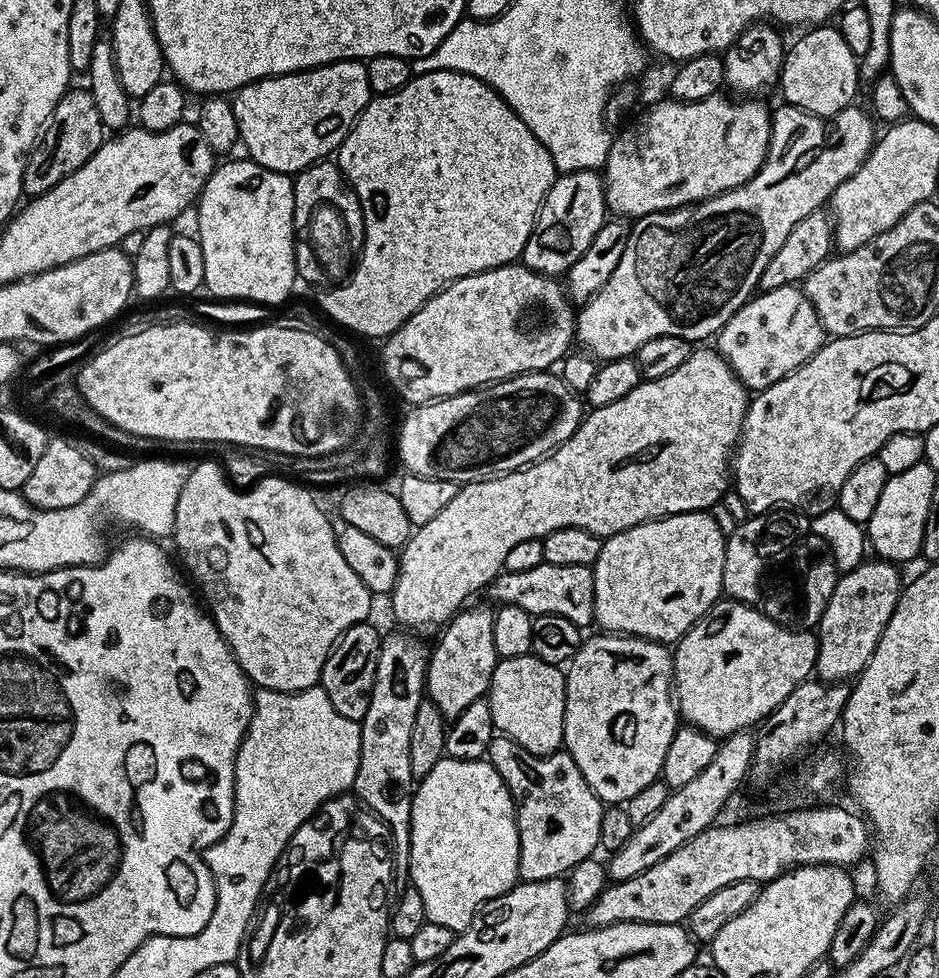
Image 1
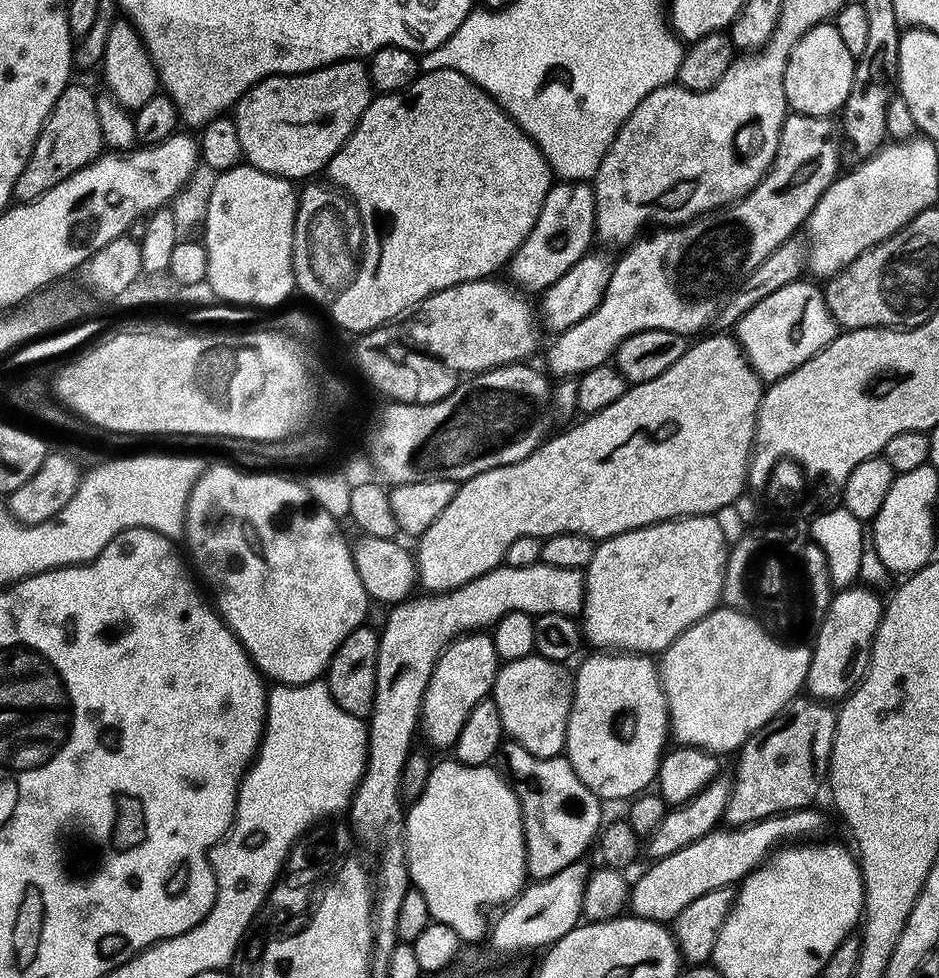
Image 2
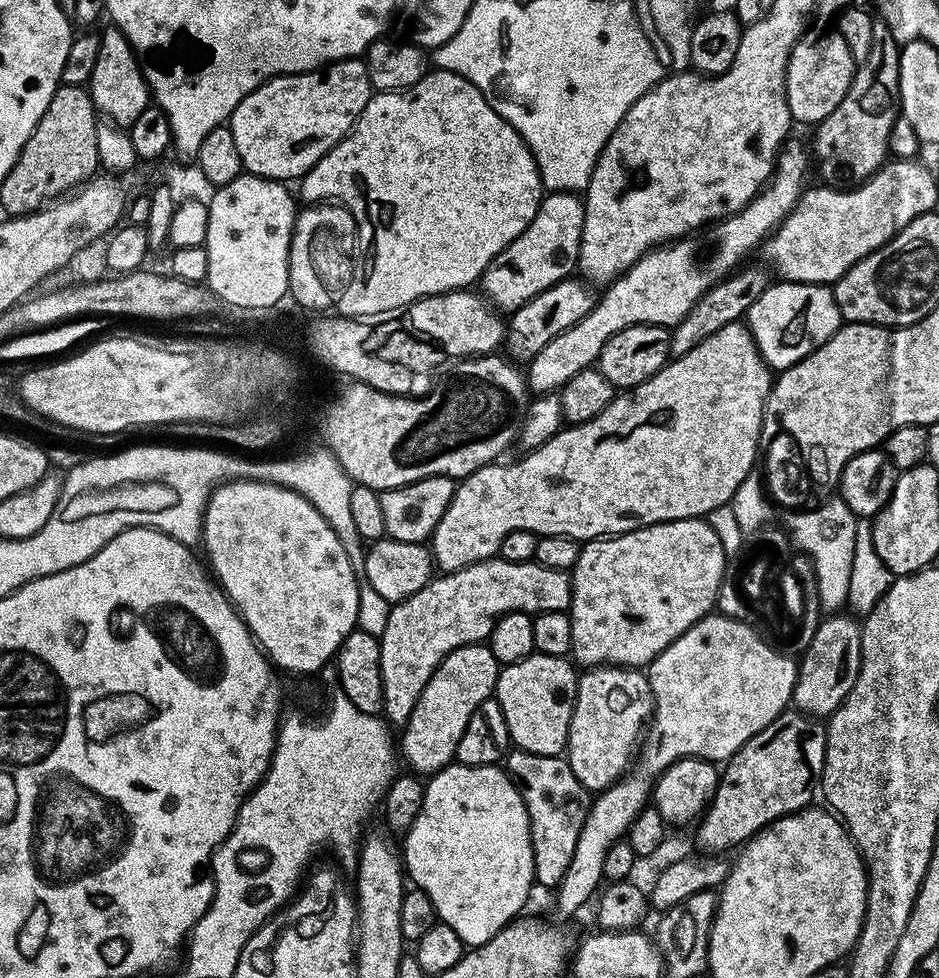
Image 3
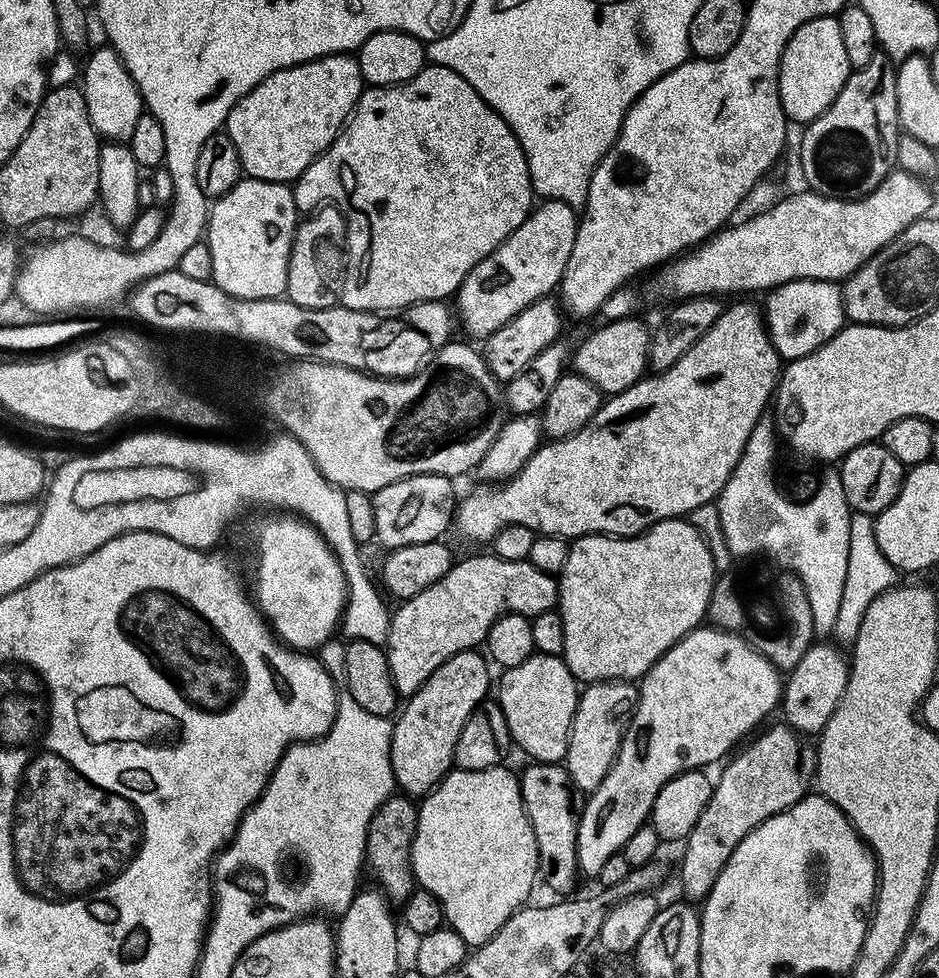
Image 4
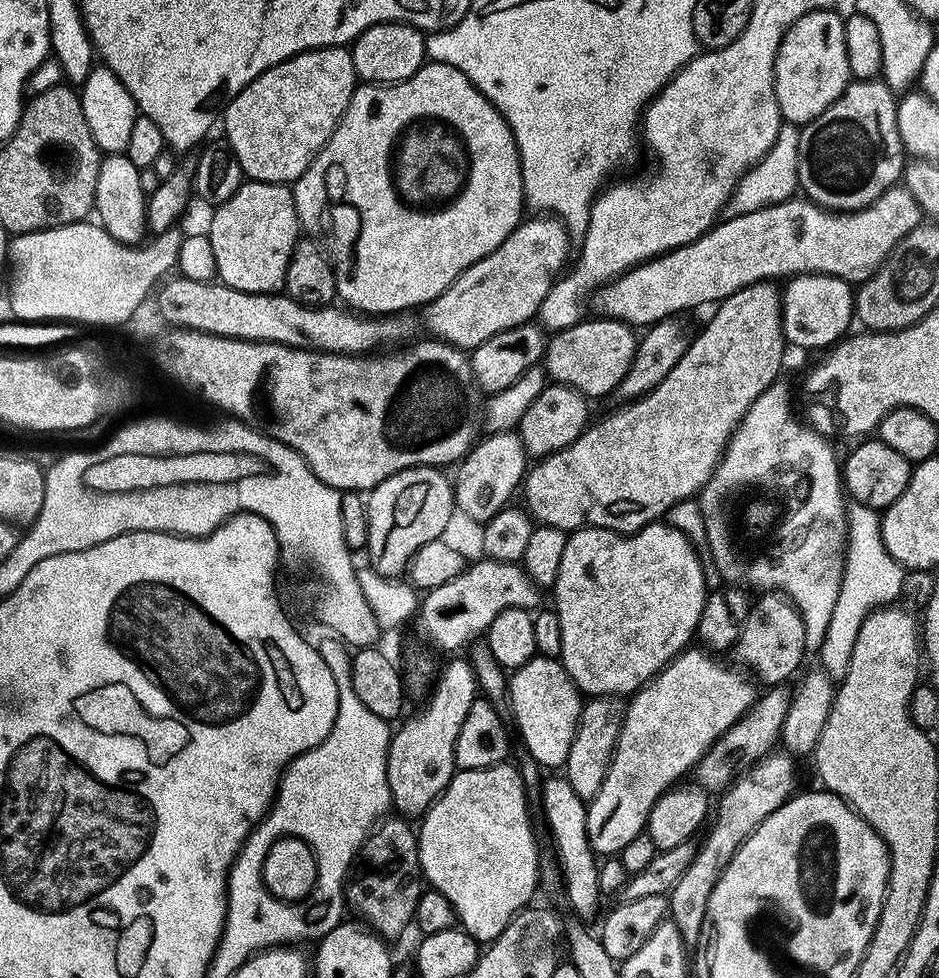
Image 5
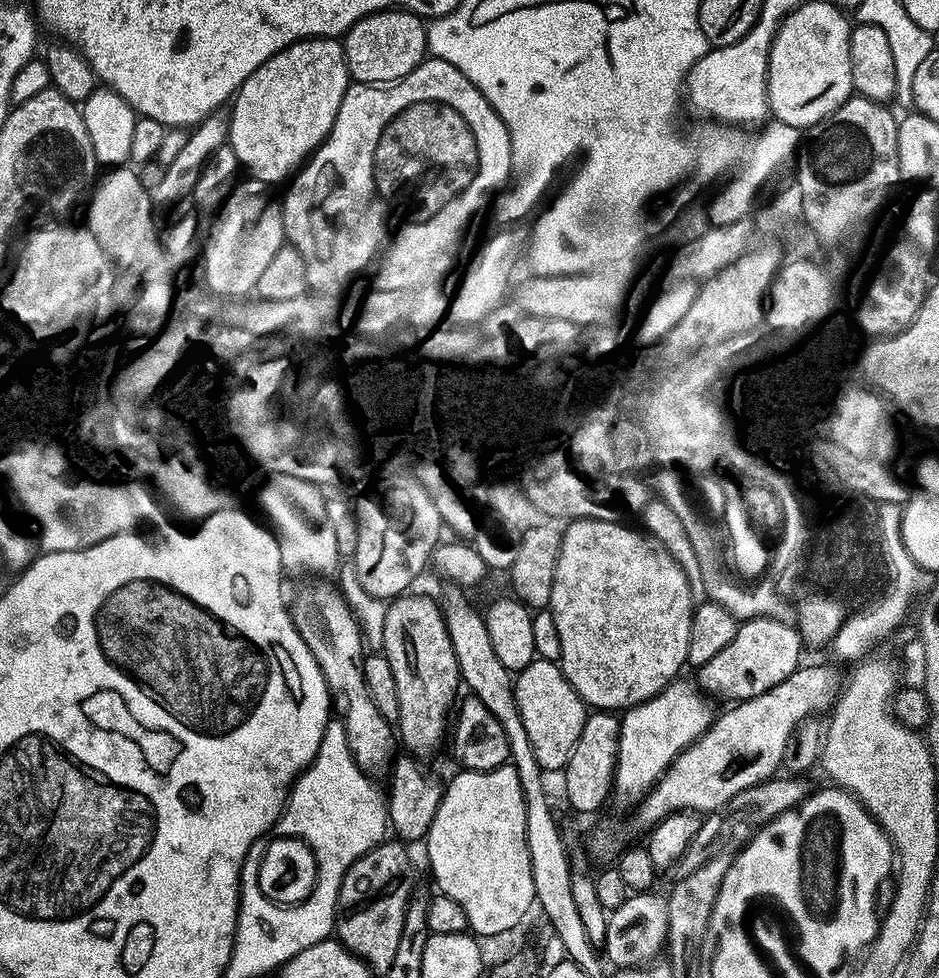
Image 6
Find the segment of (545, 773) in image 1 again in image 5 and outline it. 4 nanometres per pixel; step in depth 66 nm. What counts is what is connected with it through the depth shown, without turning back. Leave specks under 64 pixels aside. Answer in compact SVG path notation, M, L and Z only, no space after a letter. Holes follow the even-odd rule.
M552 774L543 781L538 799L544 803L544 820L548 823L548 832L552 835L552 844L556 847L556 856L560 859L558 876L564 880L564 890L568 894L568 904L582 916L592 916L600 908L602 895L599 888L598 857L588 841L586 822L588 810L586 801L574 794L574 786L563 775Z

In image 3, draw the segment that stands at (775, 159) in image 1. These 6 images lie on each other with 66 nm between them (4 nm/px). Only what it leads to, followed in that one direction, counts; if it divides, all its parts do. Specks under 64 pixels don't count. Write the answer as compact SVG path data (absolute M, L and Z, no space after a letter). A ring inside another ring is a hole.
M785 143L774 169L774 175L768 181L766 187L748 203L741 212L732 216L726 216L717 220L711 226L705 227L699 234L689 234L679 240L662 244L653 248L630 270L626 270L621 276L612 281L603 289L604 297L600 296L595 301L593 308L585 317L576 324L570 326L564 333L558 334L552 341L543 346L538 355L533 357L526 368L528 387L533 393L559 393L570 378L574 378L582 370L593 367L599 361L602 346L618 330L626 330L626 326L635 324L663 324L665 326L677 326L691 314L691 310L708 291L716 284L732 276L745 263L743 261L752 251L759 249L764 241L771 237L779 228L782 221L790 215L792 208L800 200L806 189L808 180L808 164L810 168L810 152L807 147L800 144Z

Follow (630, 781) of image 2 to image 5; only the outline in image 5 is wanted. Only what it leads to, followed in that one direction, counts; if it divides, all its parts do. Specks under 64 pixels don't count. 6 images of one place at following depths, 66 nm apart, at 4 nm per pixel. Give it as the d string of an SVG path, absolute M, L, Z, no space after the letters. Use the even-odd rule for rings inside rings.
M598 696L589 699L580 710L580 725L576 728L574 742L570 746L566 778L570 786L574 786L574 794L578 794L586 802L593 800L602 786L608 773L608 763L612 760L612 752L616 748L616 740L620 737L620 728L624 725L623 699L611 696Z

